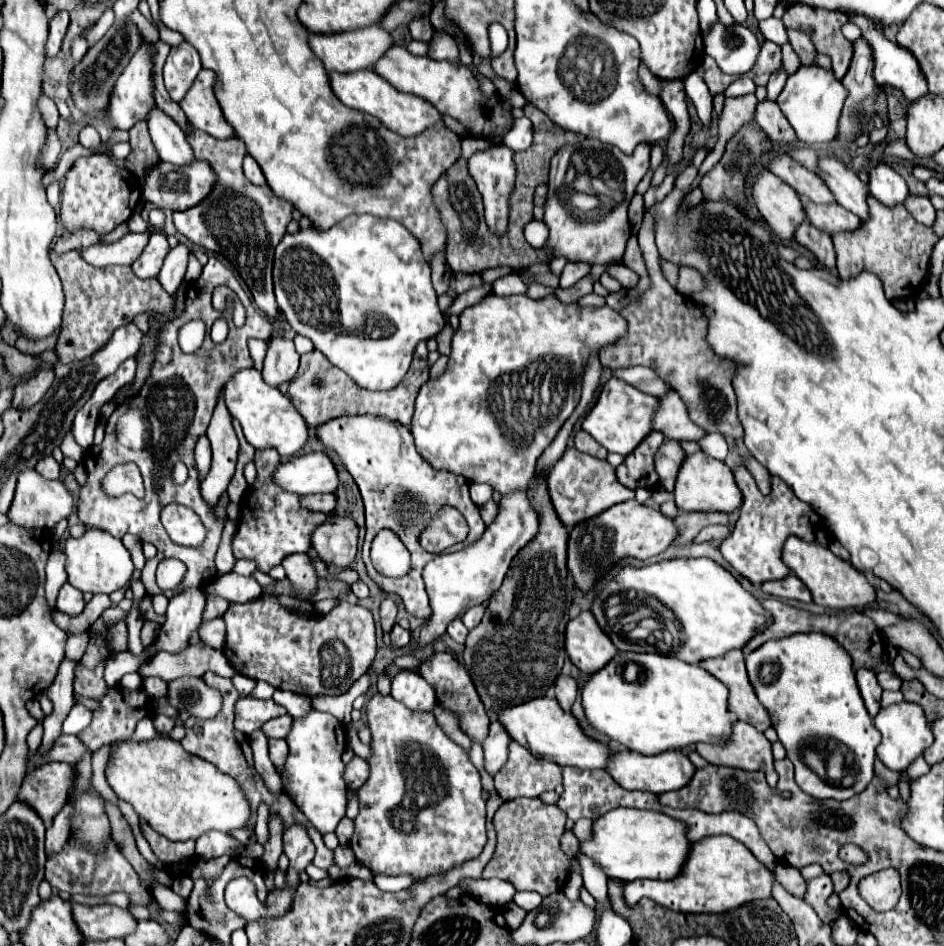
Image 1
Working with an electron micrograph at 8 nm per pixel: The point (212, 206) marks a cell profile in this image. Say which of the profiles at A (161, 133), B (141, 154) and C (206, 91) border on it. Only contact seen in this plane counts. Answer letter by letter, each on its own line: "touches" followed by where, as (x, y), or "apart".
A: touches (189, 145)
B: apart
C: touches (209, 133)

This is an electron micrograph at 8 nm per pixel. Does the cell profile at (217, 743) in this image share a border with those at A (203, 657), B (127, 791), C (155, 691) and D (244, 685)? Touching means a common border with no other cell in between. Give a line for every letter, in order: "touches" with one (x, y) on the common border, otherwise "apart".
A: touches (216, 673)
B: touches (225, 774)
C: apart
D: touches (236, 688)

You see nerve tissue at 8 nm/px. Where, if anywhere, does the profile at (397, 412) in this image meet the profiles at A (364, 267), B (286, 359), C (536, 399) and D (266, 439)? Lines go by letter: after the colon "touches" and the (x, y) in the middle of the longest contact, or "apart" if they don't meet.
A: touches (357, 382)
B: touches (293, 375)
C: touches (415, 399)
D: touches (294, 405)

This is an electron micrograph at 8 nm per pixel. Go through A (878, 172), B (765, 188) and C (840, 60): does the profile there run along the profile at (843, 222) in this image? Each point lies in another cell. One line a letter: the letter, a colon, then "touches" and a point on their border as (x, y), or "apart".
A: apart
B: touches (803, 208)
C: apart

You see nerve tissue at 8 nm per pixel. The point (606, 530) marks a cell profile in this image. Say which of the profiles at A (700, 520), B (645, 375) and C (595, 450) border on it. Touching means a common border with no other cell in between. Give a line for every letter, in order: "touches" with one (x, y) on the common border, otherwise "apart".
A: touches (679, 530)
B: apart
C: apart

